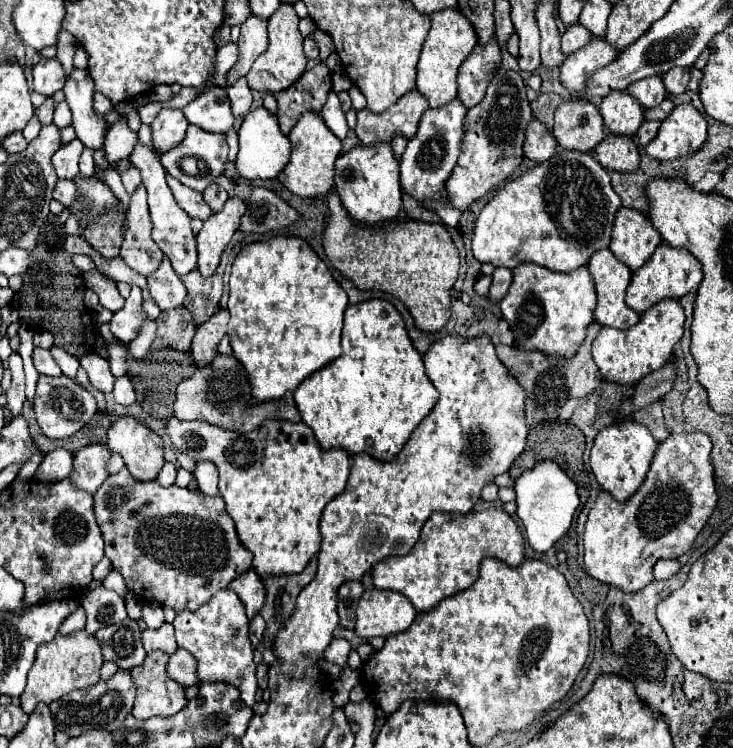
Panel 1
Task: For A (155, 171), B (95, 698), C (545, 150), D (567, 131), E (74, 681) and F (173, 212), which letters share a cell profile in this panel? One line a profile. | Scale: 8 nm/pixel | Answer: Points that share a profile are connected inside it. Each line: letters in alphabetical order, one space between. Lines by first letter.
A F
B
C
D
E

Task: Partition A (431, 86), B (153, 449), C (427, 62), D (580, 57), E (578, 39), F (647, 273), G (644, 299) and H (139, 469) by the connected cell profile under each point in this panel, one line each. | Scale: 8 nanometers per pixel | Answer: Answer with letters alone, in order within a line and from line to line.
A C
B H
D
E
F G

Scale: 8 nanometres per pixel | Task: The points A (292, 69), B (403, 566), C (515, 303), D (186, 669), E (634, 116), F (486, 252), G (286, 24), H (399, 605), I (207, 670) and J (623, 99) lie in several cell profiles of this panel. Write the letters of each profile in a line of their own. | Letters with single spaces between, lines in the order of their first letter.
A G
B
C
D
E J
F
H
I

